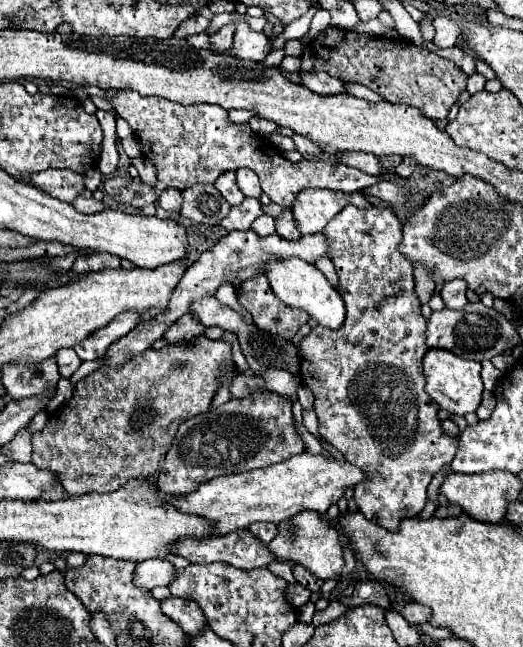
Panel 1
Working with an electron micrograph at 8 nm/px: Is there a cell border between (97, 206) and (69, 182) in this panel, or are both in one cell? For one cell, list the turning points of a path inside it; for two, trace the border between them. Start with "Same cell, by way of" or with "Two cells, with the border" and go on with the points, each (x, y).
Two cells, with the border (72, 204), (72, 201), (74, 201), (74, 199), (76, 199), (78, 195), (81, 195), (81, 192), (84, 192), (87, 188)

